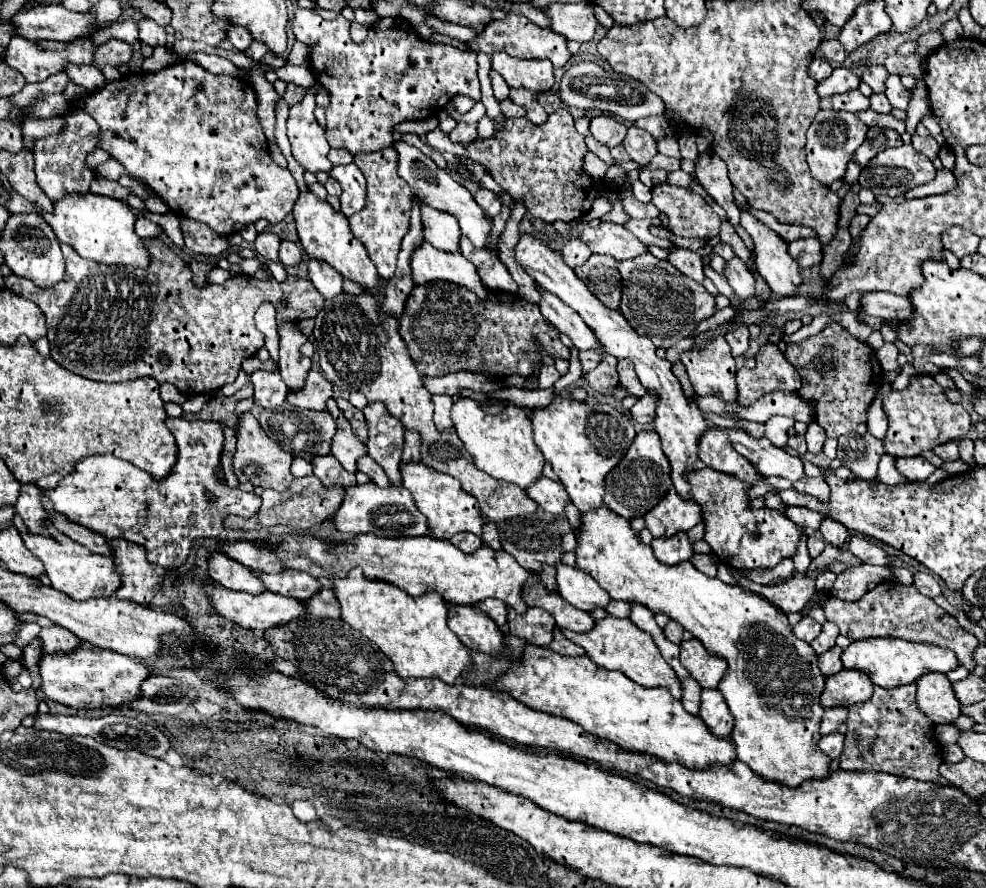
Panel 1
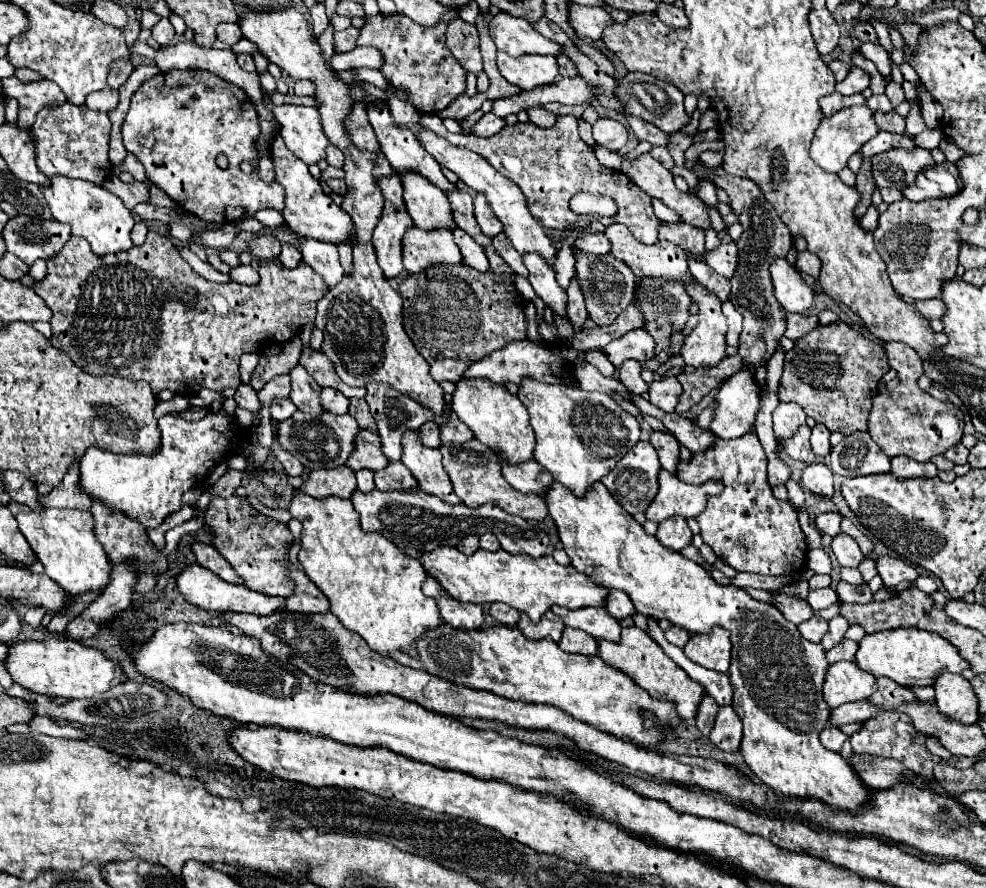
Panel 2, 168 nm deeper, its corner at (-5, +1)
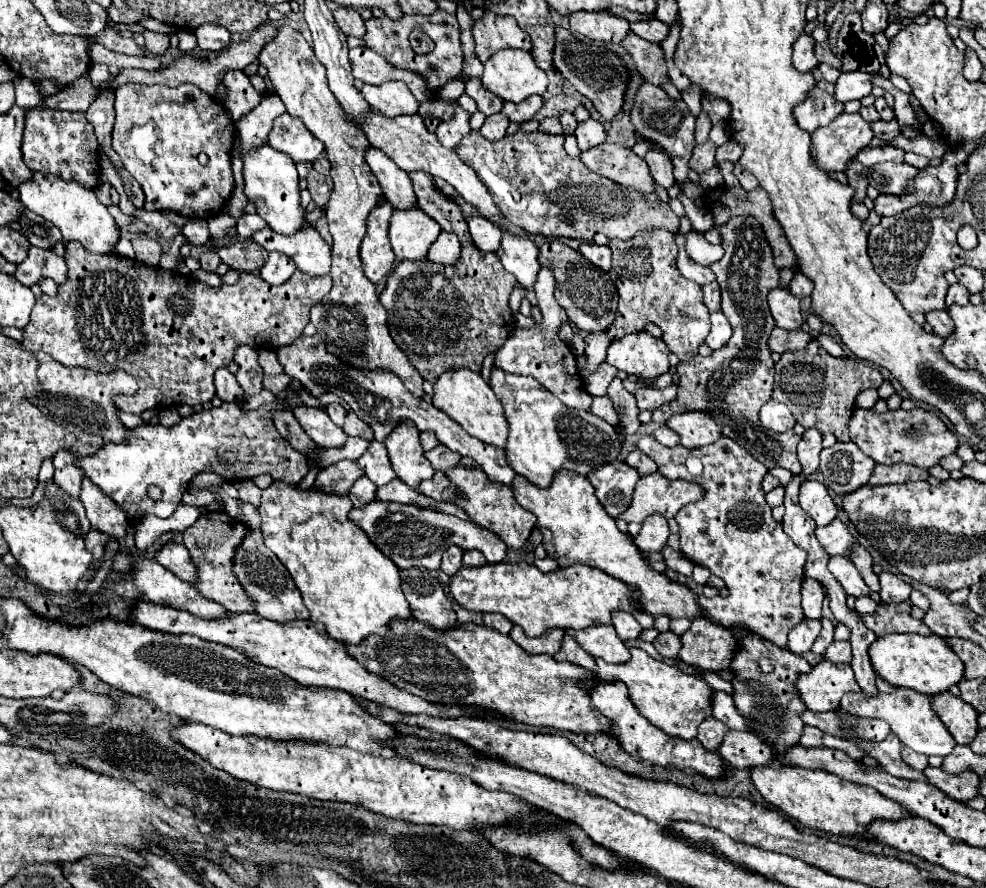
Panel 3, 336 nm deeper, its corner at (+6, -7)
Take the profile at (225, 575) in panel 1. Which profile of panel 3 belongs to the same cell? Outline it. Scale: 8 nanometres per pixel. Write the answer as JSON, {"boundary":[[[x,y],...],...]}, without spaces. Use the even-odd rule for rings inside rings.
{"boundary":[[[170,540],[154,554],[154,560],[164,568],[168,568],[172,574],[176,574],[180,580],[196,582],[196,566],[192,564],[190,554],[182,544]]]}

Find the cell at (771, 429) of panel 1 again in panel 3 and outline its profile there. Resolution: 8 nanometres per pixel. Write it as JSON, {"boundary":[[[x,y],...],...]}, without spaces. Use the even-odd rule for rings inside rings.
{"boundary":[[[768,400],[760,408],[760,420],[764,428],[770,428],[774,432],[786,432],[794,426],[794,416],[790,414],[786,404],[780,404],[776,400]]]}

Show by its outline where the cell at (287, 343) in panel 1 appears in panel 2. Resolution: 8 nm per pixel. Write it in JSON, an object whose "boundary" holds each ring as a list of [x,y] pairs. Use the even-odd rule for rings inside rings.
{"boundary":[[[297,364],[297,366],[289,372],[289,378],[291,378],[291,394],[289,394],[289,398],[293,400],[293,404],[295,404],[301,412],[319,416],[319,414],[323,412],[323,408],[321,408],[321,404],[319,404],[321,386],[307,374],[307,370],[305,370],[301,364]]]}

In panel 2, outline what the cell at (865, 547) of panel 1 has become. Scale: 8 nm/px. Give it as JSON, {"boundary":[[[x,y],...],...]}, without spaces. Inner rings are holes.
{"boundary":[[[877,556],[875,564],[877,564],[877,572],[887,588],[895,588],[903,580],[917,580],[917,576],[919,576],[919,572],[913,566],[905,564],[899,558]]]}

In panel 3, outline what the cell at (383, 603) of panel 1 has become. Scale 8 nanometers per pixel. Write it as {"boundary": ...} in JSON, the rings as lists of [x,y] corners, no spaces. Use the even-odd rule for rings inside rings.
{"boundary":[[[274,480],[268,488],[262,490],[262,502],[258,506],[264,544],[280,558],[280,562],[294,578],[298,590],[302,592],[304,604],[310,610],[310,618],[314,622],[322,622],[334,640],[360,644],[368,634],[386,632],[392,618],[408,620],[412,614],[400,590],[400,570],[368,540],[362,528],[356,528],[356,524],[348,520],[350,510],[352,502],[348,496],[336,496],[314,486],[300,490],[296,484],[284,484],[280,480]]]}

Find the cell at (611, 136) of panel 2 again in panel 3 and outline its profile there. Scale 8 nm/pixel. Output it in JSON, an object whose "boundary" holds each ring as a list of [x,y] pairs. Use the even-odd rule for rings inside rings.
{"boundary":[[[588,118],[584,122],[578,122],[578,128],[576,128],[574,136],[578,140],[578,148],[588,150],[588,148],[594,148],[594,146],[602,144],[604,138],[606,138],[606,132],[604,132],[604,126],[598,120]]]}

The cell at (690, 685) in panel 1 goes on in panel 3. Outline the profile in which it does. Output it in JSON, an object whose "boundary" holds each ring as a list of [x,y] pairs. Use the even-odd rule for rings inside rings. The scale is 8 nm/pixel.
{"boundary":[[[710,718],[700,724],[698,740],[700,740],[700,744],[704,744],[704,748],[716,750],[720,746],[720,740],[724,740],[724,732],[728,732],[728,728],[724,724],[720,724],[718,720]]]}

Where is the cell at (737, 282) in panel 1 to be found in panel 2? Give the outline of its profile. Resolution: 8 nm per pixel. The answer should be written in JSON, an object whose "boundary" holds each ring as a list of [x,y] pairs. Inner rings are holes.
{"boundary":[[[729,242],[729,244],[721,244],[715,252],[707,254],[707,264],[721,276],[731,278],[731,274],[735,274],[735,268],[739,266],[739,258],[737,258],[737,244]]]}

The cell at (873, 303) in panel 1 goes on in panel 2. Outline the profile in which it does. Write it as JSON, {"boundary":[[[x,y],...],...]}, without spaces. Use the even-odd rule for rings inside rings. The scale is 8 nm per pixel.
{"boundary":[[[933,298],[933,300],[915,300],[913,306],[927,318],[927,320],[933,320],[933,318],[941,318],[945,314],[945,306],[941,300]]]}

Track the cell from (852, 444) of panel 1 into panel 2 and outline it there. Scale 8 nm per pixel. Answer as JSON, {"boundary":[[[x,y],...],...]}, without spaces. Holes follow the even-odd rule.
{"boundary":[[[853,432],[845,436],[829,454],[833,474],[857,478],[867,474],[885,474],[891,470],[889,458],[873,442],[869,432]]]}

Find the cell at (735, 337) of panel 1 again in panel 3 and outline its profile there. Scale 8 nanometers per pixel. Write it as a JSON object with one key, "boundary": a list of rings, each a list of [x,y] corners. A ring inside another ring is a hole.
{"boundary":[[[714,312],[710,314],[710,320],[712,320],[712,330],[710,334],[706,336],[706,344],[712,348],[712,350],[720,350],[732,336],[732,328],[728,324],[728,318],[722,314],[722,312]]]}

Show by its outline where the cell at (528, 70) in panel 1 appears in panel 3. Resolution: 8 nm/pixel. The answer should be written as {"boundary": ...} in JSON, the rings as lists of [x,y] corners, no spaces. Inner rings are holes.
{"boundary":[[[500,50],[494,56],[490,56],[484,64],[484,74],[482,74],[482,84],[494,92],[496,96],[500,96],[502,100],[508,102],[520,102],[526,100],[532,94],[544,94],[546,86],[548,86],[548,78],[546,72],[542,72],[534,60],[530,52],[524,50]]]}

